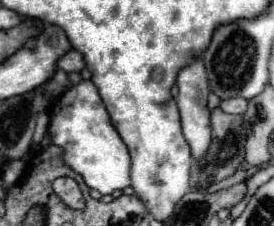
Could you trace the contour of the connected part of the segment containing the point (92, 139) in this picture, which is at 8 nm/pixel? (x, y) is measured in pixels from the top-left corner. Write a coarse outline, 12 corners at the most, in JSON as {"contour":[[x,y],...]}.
{"contour":[[91,80],[59,98],[51,142],[89,188],[131,184],[129,150]]}

